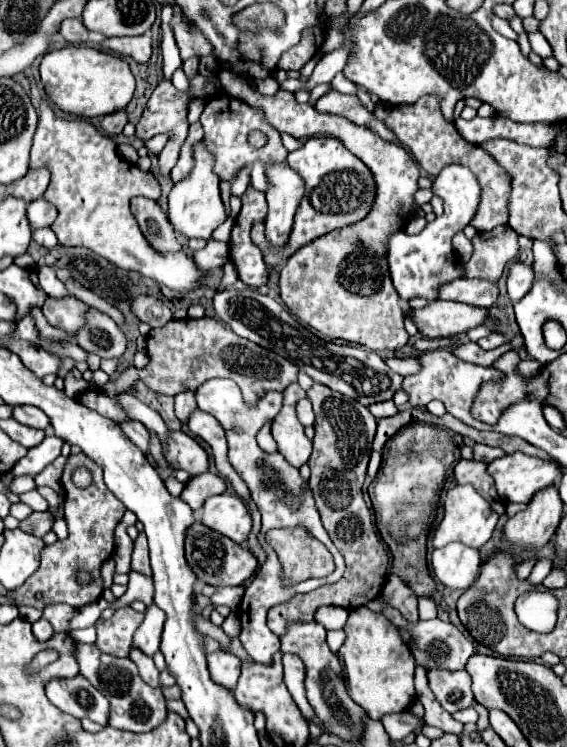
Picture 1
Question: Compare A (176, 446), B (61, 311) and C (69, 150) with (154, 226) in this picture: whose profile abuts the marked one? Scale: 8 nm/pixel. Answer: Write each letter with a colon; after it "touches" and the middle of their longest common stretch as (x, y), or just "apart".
A: apart
B: apart
C: touches (141, 231)

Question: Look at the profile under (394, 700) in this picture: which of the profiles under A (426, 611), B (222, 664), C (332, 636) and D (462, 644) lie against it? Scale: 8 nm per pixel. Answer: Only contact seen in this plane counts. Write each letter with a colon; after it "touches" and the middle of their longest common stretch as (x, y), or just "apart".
A: apart
B: apart
C: touches (344, 639)
D: touches (389, 619)

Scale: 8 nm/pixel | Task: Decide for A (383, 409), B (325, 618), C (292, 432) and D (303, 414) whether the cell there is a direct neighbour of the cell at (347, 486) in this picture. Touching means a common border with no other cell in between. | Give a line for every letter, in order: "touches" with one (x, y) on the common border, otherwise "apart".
A: touches (371, 414)
B: touches (332, 605)
C: touches (311, 451)
D: touches (311, 408)

